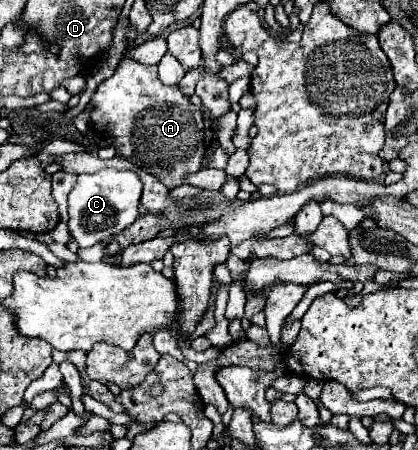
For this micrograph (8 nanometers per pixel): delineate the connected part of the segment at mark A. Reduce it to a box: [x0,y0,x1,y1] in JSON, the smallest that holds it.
[92,58,206,188]

